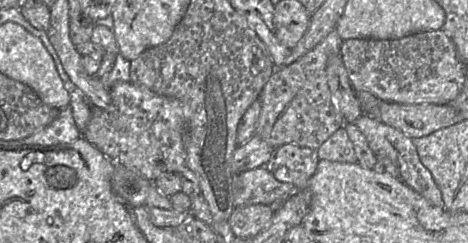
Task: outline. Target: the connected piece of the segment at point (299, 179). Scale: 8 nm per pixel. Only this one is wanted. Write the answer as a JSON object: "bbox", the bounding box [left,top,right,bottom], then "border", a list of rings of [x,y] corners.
{"bbox":[264,143,318,190],"border":[[[286,143],[273,150],[264,167],[278,181],[293,184],[300,190],[307,188],[318,163],[317,150]]]}

